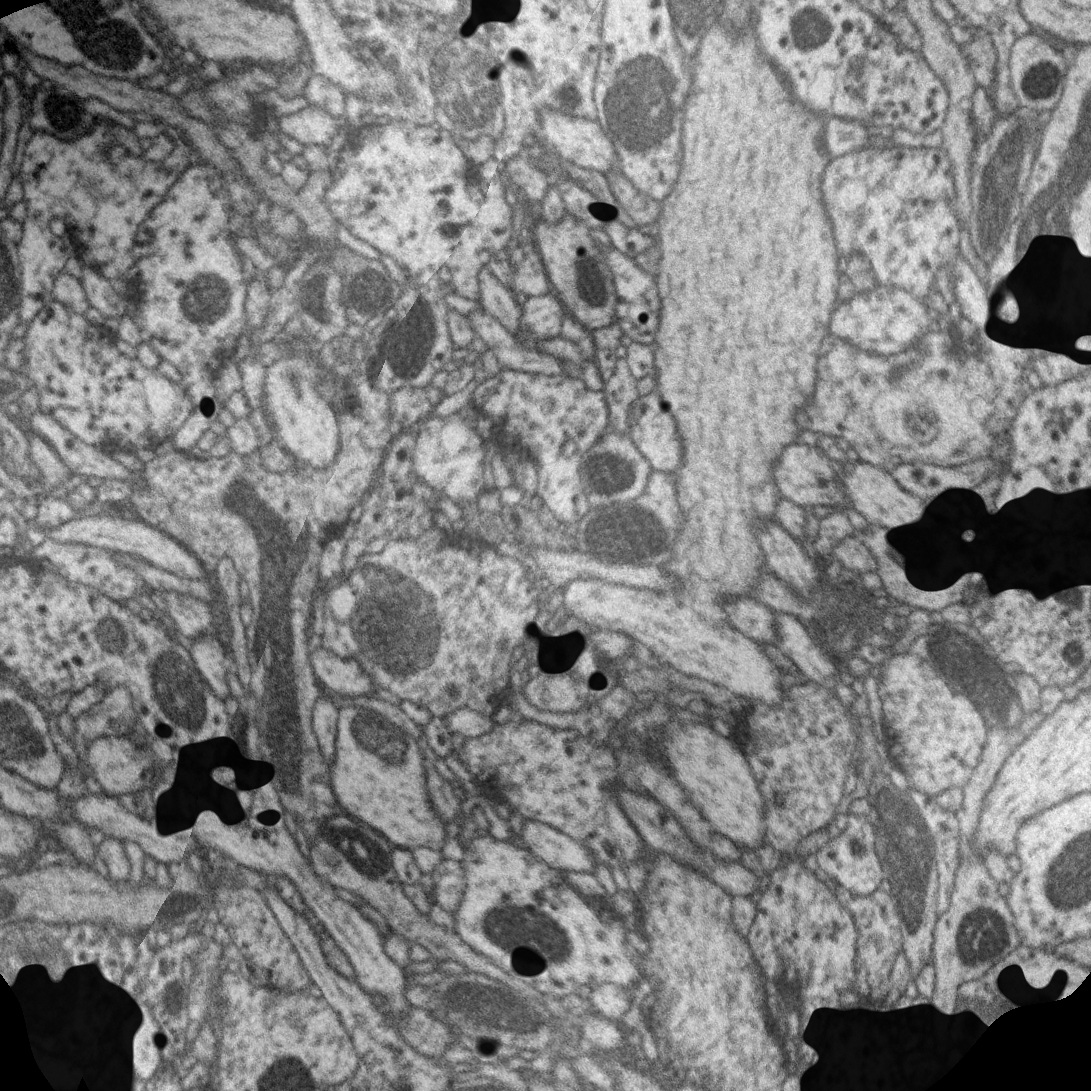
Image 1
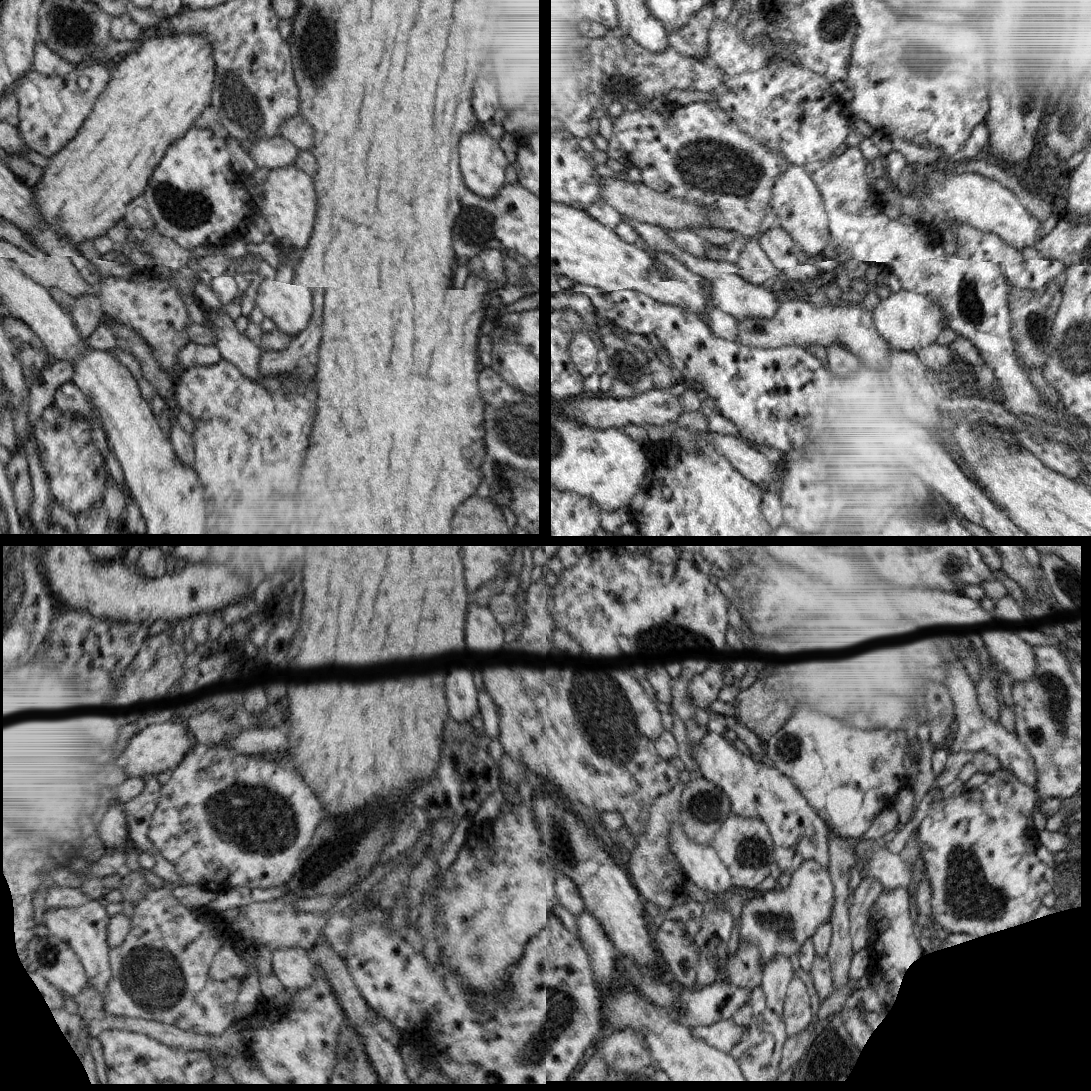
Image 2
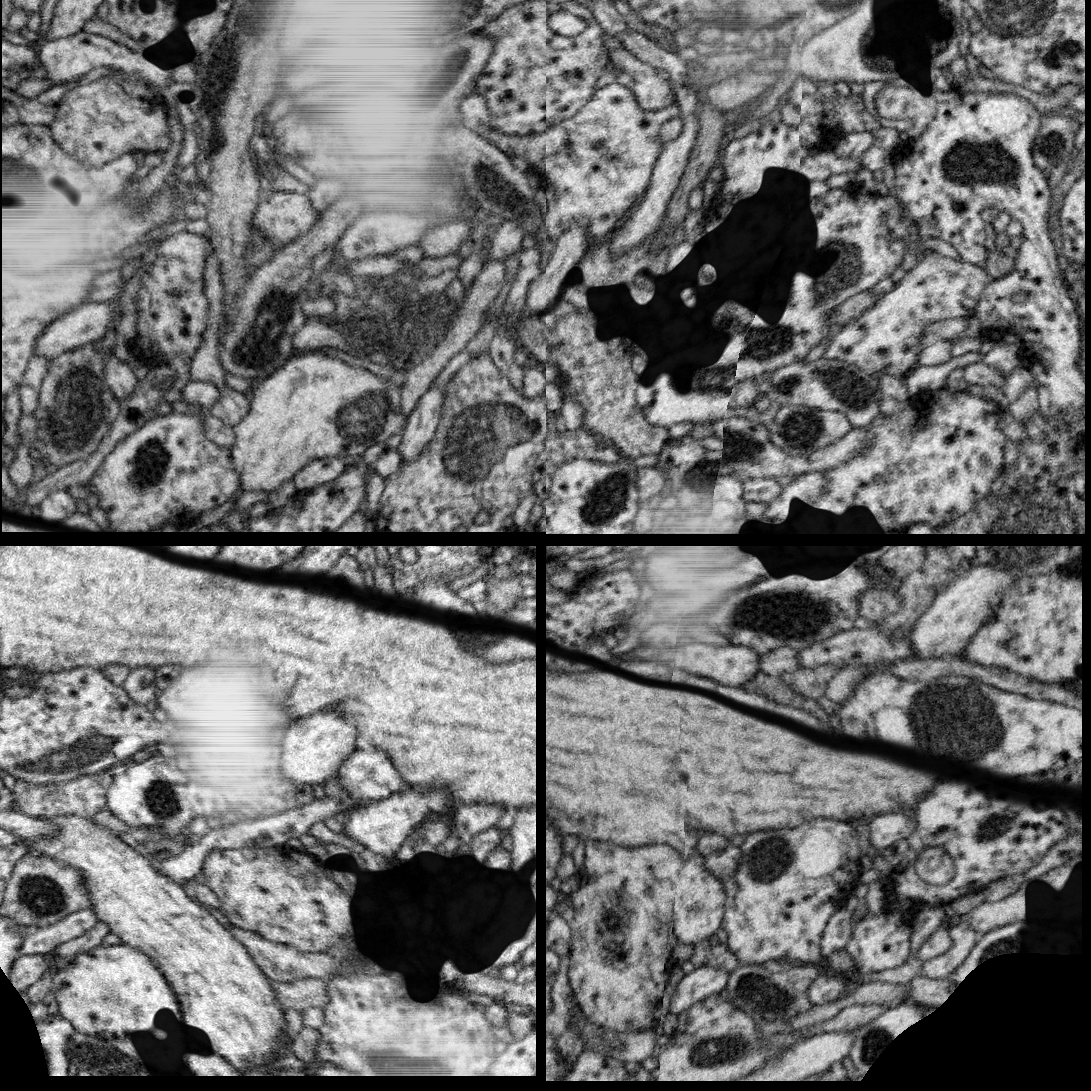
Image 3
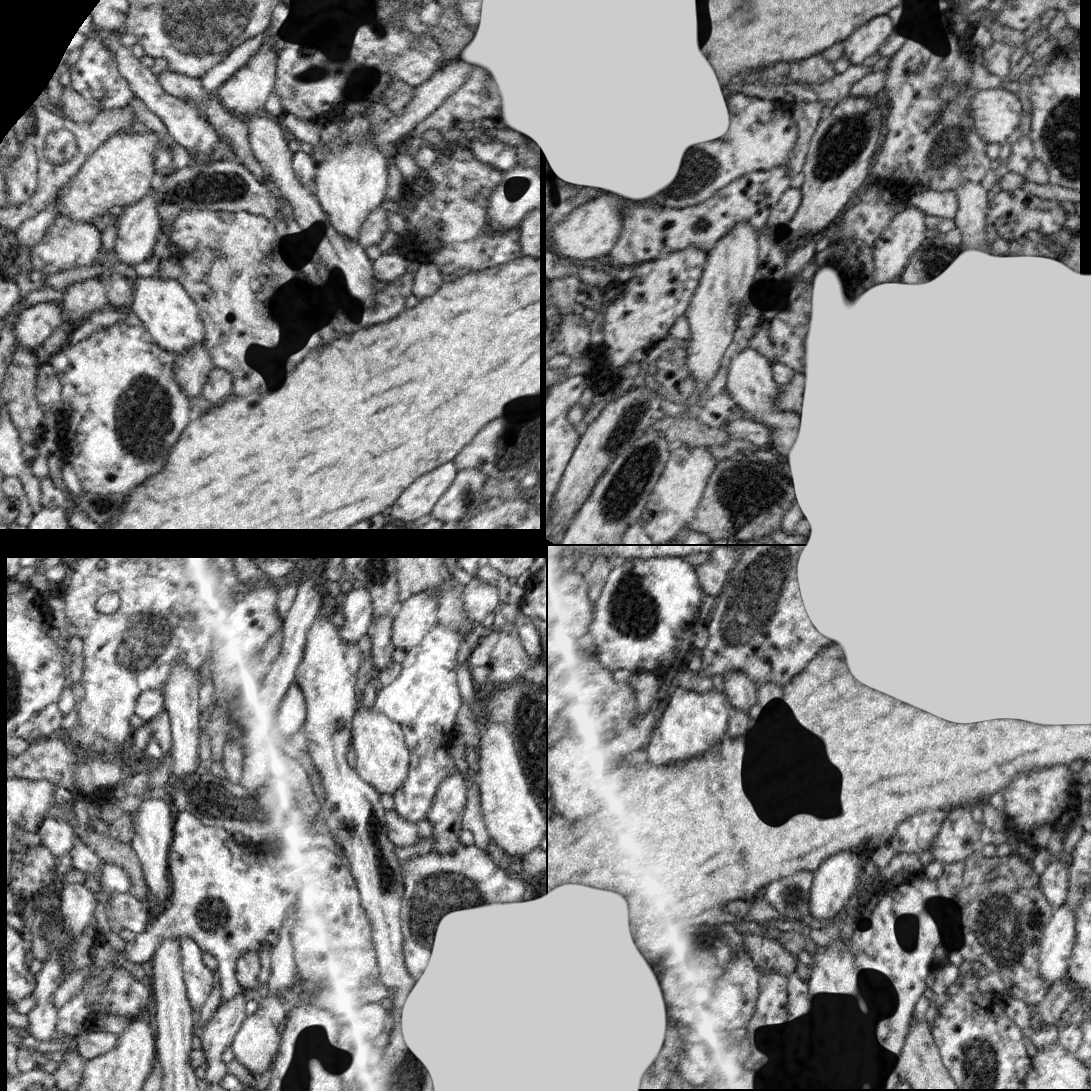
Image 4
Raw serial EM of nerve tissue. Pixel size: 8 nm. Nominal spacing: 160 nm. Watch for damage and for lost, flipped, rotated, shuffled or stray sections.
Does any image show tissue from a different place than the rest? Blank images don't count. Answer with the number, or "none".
none

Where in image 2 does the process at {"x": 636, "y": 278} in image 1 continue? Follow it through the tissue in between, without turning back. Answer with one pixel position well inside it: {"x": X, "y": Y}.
{"x": 460, "y": 698}

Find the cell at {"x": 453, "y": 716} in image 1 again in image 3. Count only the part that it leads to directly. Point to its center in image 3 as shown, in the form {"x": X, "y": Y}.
{"x": 317, "y": 556}

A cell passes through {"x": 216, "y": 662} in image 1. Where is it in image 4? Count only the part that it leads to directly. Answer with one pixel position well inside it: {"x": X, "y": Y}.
{"x": 292, "y": 712}

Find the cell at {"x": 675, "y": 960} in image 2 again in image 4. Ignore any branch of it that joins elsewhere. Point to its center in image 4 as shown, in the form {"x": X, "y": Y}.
{"x": 797, "y": 261}

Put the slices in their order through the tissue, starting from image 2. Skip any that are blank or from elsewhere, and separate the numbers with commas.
2, 4, 3, 1

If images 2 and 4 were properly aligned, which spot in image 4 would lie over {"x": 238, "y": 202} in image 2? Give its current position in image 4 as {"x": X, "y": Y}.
{"x": 662, "y": 649}

